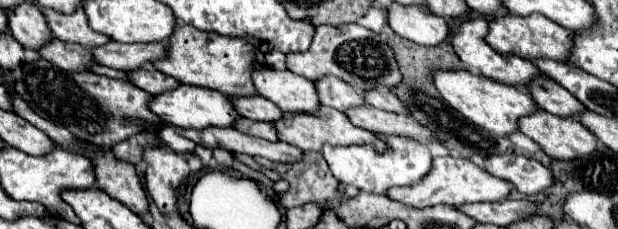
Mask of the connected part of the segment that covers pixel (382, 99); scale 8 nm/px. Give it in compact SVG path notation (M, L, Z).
M369 89L369 91L363 91L363 97L365 97L365 103L371 105L371 107L377 107L377 109L385 109L385 111L391 111L391 113L405 113L407 111L403 109L401 101L391 93L391 91L379 91L379 89Z

